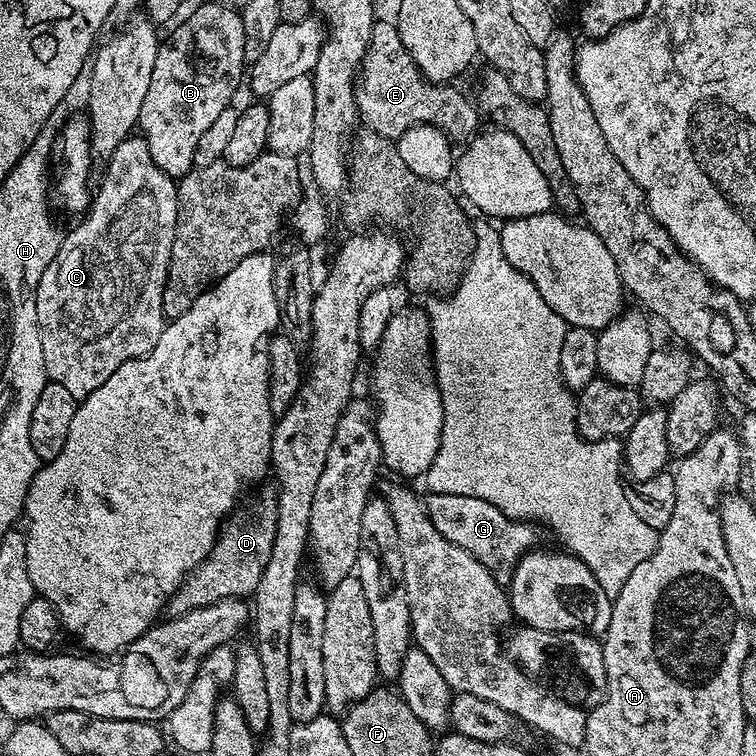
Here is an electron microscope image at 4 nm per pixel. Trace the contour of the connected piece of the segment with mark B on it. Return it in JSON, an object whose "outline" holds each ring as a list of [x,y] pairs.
{"outline":[[[200,4],[169,34],[168,41],[160,44],[154,58],[154,74],[150,74],[150,87],[146,89],[146,98],[142,102],[138,128],[146,146],[150,146],[150,158],[154,158],[166,175],[179,178],[192,171],[202,134],[213,125],[218,114],[233,103],[232,95],[240,84],[243,72],[245,75],[244,31],[242,18],[235,7]]]}

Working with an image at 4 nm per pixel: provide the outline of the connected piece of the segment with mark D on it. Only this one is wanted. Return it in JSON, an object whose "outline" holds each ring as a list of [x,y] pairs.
{"outline":[[[275,491],[251,496],[228,513],[210,554],[180,583],[179,590],[166,605],[169,617],[182,616],[190,610],[210,606],[231,596],[248,598],[255,593],[262,572],[266,570],[266,562],[270,562],[270,550],[274,546],[274,530],[278,522],[278,506]]]}

